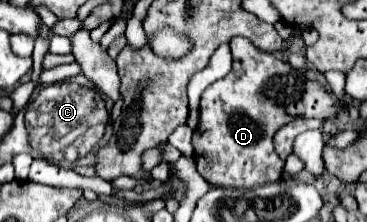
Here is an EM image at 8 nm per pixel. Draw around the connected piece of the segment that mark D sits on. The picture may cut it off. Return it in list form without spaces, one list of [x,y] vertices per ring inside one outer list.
[[[245,37],[231,39],[233,71],[215,81],[201,97],[199,125],[193,133],[197,171],[217,187],[257,187],[277,183],[285,161],[275,153],[275,133],[299,117],[337,119],[339,101],[331,91],[277,59],[257,49]]]

